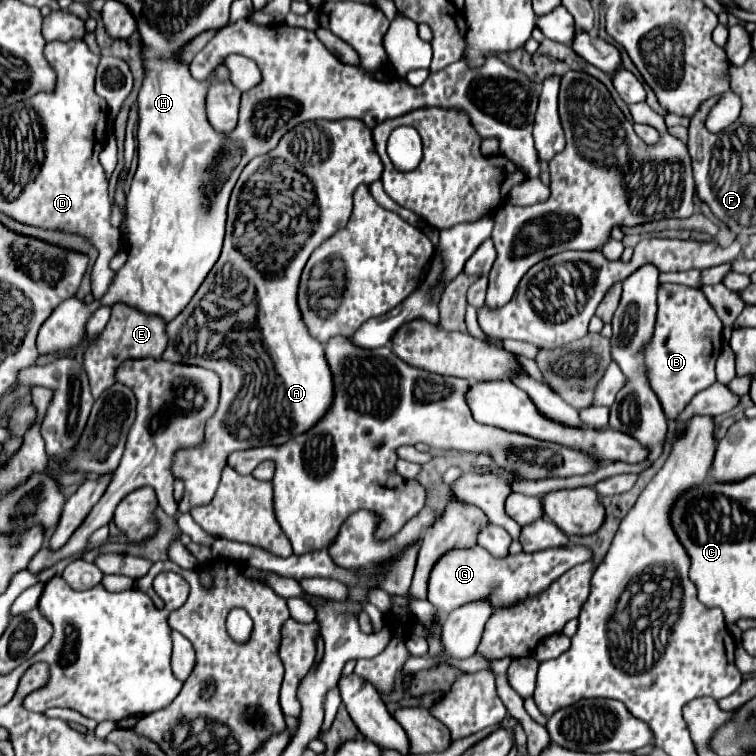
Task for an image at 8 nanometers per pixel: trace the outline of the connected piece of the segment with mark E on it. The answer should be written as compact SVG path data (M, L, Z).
M115 304L113 314L101 336L93 346L87 346L85 350L85 370L91 382L93 398L97 398L103 390L107 390L111 384L115 384L115 370L117 366L127 358L145 358L163 356L167 348L167 322L161 316L145 314L137 308L131 308L127 304Z

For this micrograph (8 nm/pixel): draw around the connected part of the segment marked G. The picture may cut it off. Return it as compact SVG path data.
M475 546L469 550L451 550L447 552L433 568L429 578L429 602L443 614L451 614L455 608L469 604L471 600L491 600L491 608L511 608L525 598L537 596L553 584L555 578L565 574L569 568L587 562L591 556L589 548L565 546L551 548L541 552L521 552L517 556L495 558L485 548Z

